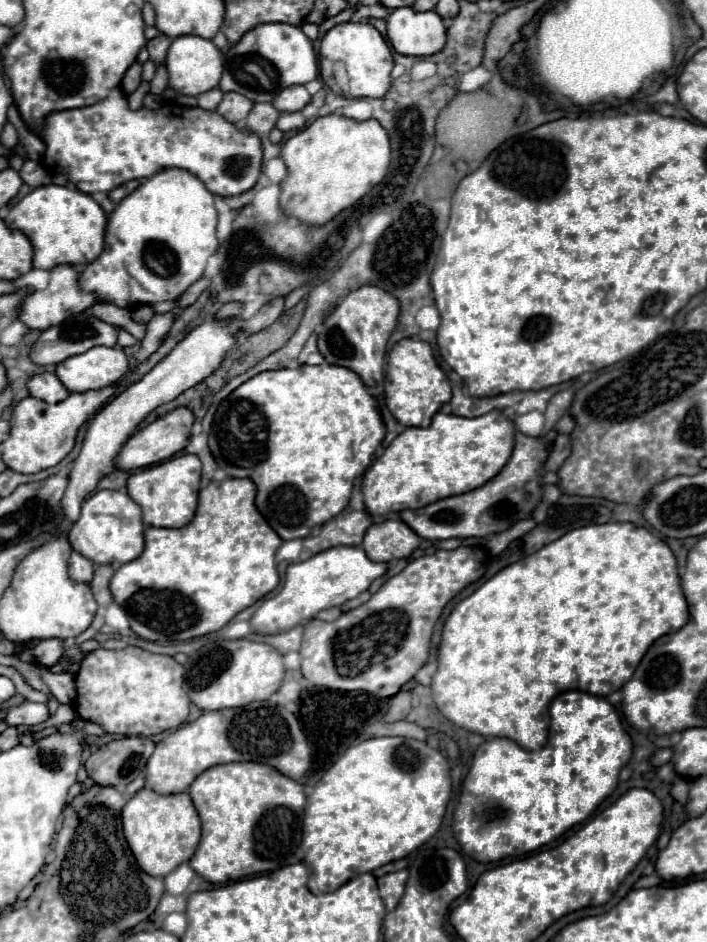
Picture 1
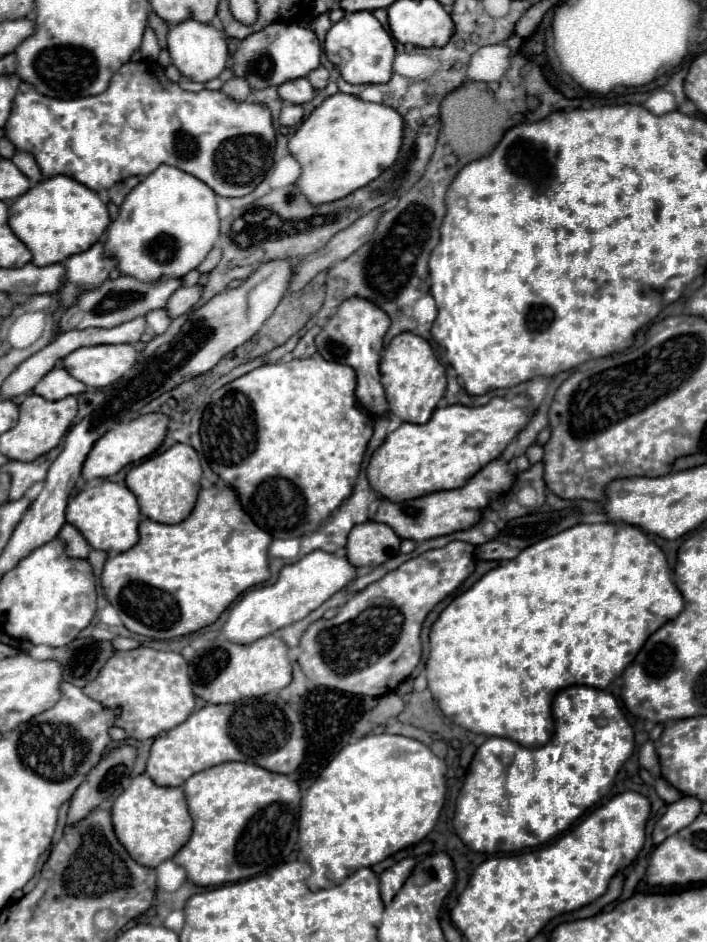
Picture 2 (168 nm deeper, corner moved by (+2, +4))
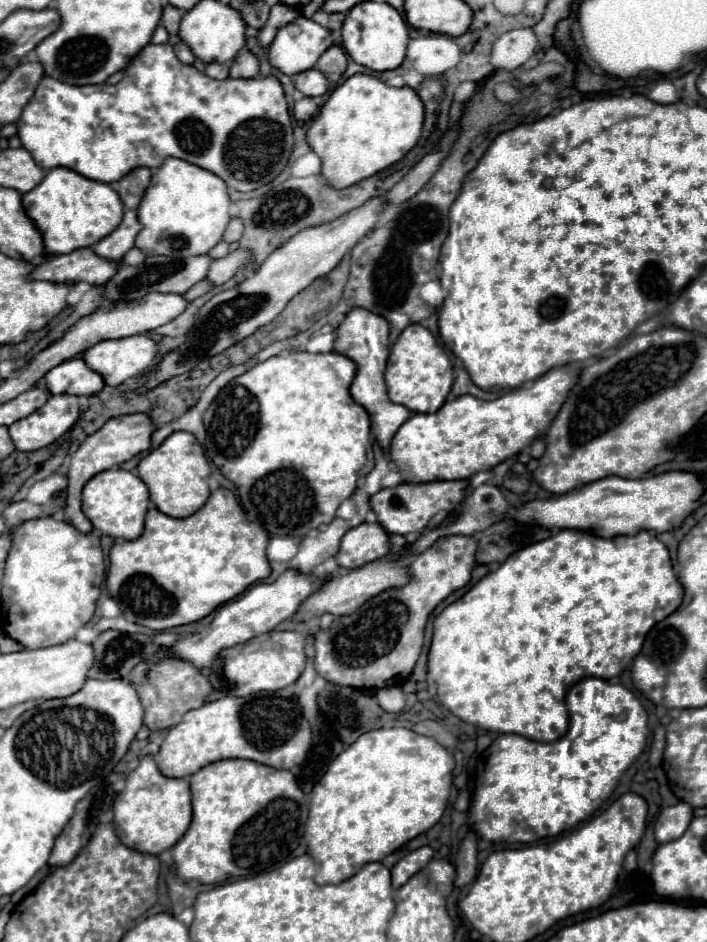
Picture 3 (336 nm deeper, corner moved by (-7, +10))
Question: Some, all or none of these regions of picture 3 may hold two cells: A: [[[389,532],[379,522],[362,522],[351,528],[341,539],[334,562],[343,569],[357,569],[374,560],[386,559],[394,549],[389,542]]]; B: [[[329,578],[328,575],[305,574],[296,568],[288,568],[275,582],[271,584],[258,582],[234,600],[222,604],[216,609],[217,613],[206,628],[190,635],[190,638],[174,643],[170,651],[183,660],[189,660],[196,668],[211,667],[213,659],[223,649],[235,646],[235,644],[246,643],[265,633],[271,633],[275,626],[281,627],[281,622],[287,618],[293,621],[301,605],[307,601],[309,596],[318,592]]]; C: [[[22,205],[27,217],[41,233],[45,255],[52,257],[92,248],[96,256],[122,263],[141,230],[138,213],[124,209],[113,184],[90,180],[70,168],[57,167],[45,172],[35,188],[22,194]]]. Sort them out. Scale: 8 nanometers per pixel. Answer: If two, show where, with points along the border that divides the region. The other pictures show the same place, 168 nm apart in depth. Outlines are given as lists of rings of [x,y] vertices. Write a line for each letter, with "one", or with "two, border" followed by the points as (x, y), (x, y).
A: one
B: one
C: two, border (124, 209), (121, 221), (91, 247)

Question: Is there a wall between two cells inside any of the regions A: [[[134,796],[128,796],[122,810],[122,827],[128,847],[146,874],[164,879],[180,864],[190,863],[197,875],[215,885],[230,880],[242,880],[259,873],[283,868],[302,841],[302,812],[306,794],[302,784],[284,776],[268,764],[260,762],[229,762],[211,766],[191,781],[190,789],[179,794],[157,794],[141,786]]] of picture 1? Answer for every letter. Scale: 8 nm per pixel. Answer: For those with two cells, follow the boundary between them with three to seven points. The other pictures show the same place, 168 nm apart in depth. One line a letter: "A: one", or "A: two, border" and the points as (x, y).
A: two, border (189, 791), (191, 802), (200, 821), (200, 839), (189, 862)

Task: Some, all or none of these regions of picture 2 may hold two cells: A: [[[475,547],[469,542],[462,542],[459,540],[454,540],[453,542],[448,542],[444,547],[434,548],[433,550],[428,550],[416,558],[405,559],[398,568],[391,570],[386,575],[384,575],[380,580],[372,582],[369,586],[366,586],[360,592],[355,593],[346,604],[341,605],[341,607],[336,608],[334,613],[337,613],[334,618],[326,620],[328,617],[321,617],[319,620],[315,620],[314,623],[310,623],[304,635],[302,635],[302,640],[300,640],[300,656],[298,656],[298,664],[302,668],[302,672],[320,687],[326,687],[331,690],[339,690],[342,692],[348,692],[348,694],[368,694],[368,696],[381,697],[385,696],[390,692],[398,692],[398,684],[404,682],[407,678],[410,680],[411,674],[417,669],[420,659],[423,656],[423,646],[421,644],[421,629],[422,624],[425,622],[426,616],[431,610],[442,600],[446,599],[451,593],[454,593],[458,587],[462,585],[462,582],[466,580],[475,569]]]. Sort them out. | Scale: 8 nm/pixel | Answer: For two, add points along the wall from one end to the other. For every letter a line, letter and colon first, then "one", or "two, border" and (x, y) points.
A: one

